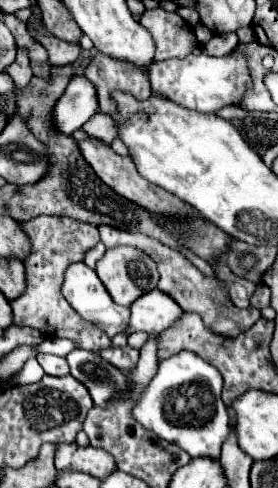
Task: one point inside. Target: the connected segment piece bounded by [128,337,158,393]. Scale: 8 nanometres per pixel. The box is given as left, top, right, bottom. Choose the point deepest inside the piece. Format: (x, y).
(146, 369)

